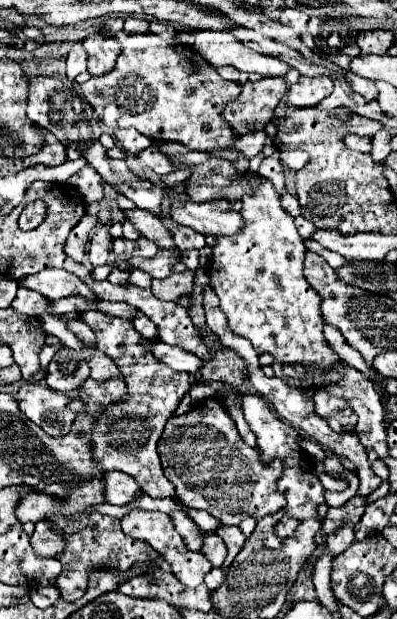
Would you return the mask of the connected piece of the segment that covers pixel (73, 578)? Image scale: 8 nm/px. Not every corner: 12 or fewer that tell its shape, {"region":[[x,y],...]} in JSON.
{"region":[[90,515],[66,537],[58,591],[76,601],[94,569],[128,571],[158,559],[148,543],[126,537],[120,519]]}

